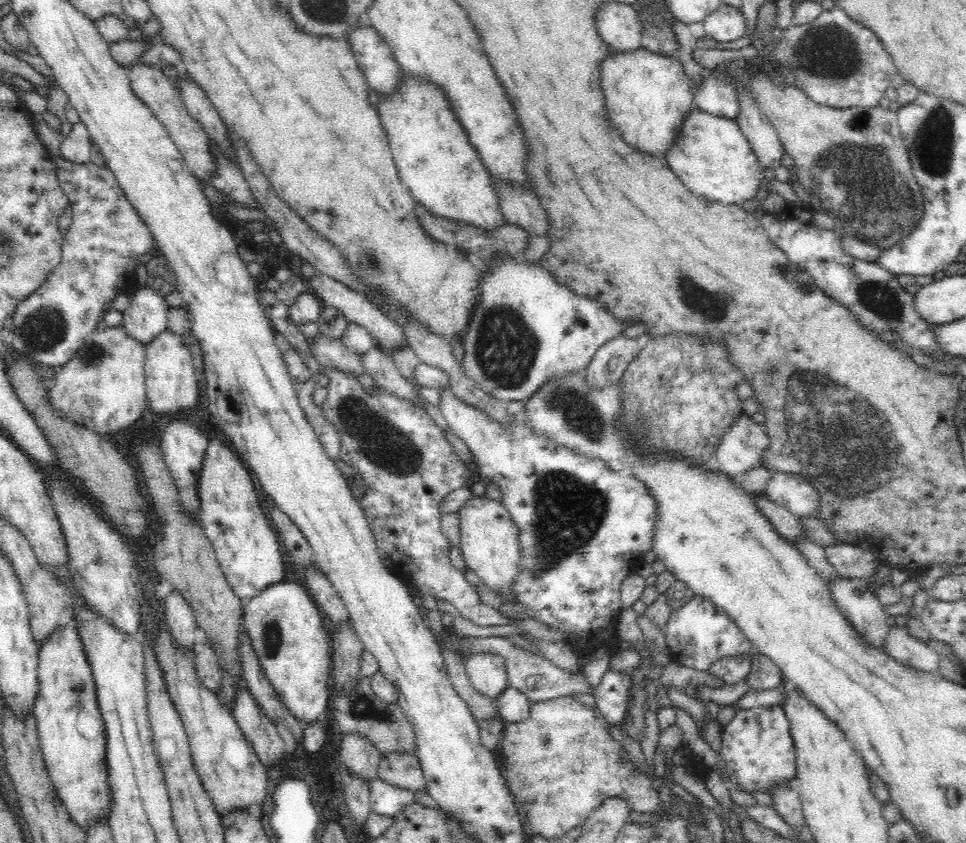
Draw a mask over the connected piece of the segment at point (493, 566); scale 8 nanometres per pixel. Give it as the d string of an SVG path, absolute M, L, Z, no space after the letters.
M484 495L474 496L460 508L459 550L467 564L480 578L481 582L500 595L503 602L509 600L509 588L515 576L519 574L519 530L510 517L508 510L498 500L488 499Z

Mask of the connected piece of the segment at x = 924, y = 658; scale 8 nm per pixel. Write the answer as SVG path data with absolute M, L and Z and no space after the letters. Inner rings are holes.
M894 625L888 629L884 647L898 663L919 671L934 672L939 667L938 653L922 639L910 636L903 625Z

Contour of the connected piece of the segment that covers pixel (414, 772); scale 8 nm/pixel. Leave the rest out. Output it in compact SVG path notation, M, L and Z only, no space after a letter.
M412 752L386 754L380 759L378 777L391 786L413 793L426 789L426 779L418 757Z

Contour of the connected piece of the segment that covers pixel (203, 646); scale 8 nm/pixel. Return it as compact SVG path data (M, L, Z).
M196 629L196 640L191 650L193 652L193 663L196 674L201 683L214 694L221 685L221 668L218 657L213 648L208 644L208 636L202 629Z

